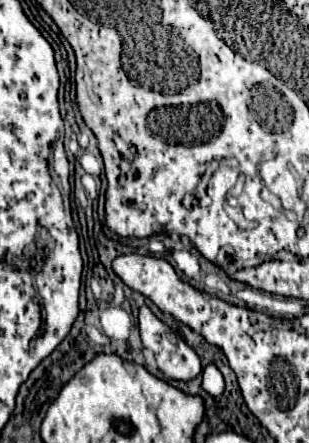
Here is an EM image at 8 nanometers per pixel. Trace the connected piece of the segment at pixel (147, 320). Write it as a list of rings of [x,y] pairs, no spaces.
[[[149,306],[139,308],[139,330],[143,346],[153,350],[159,370],[173,380],[193,380],[201,372],[197,352],[167,324],[163,324]]]

